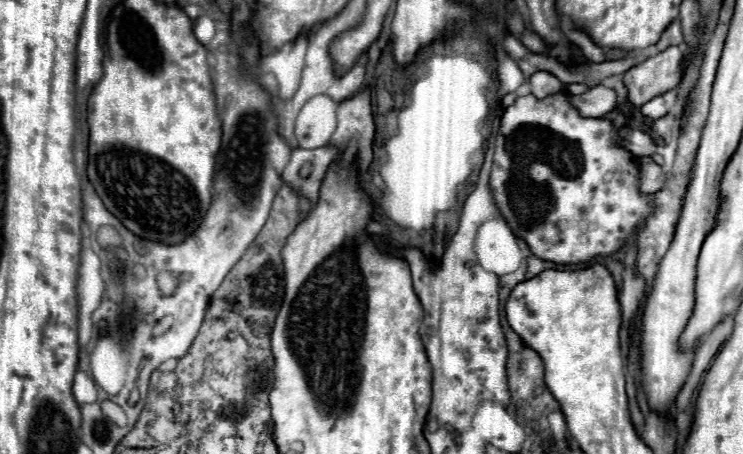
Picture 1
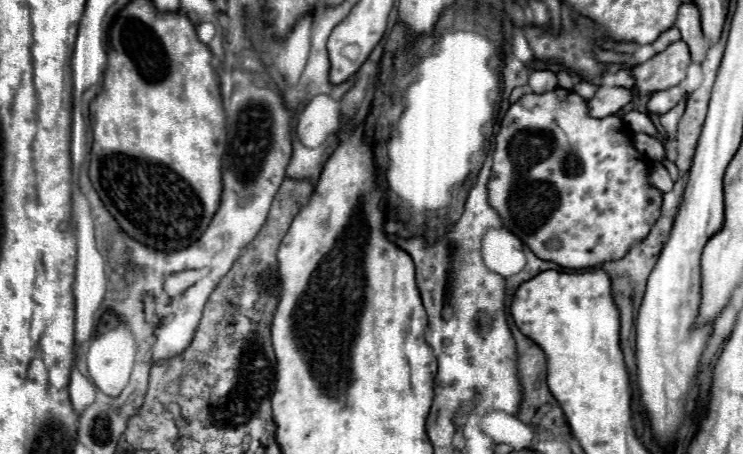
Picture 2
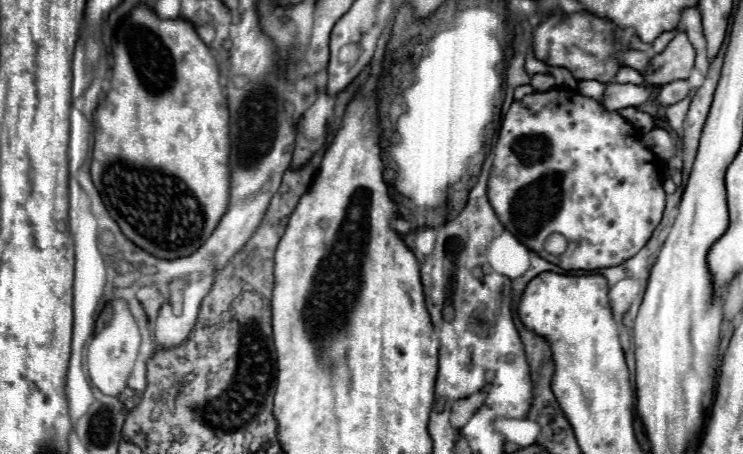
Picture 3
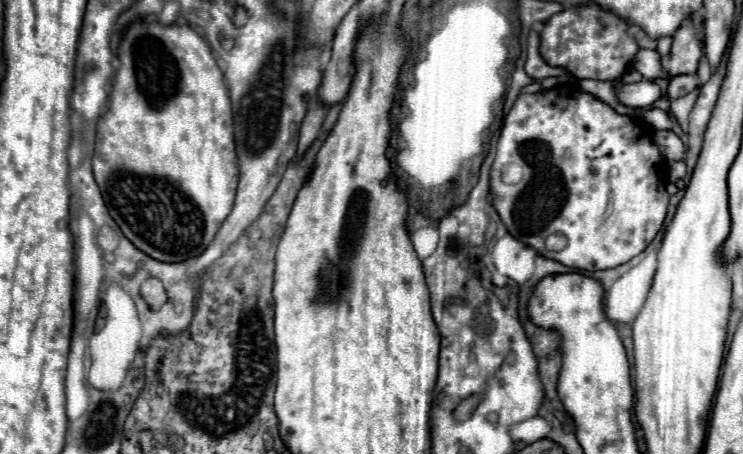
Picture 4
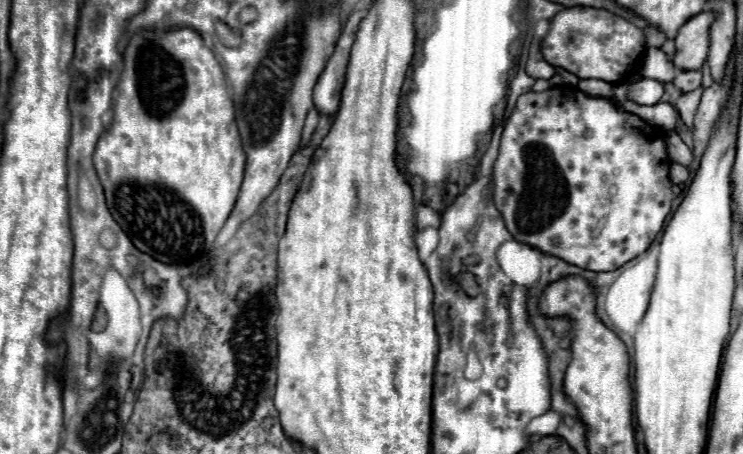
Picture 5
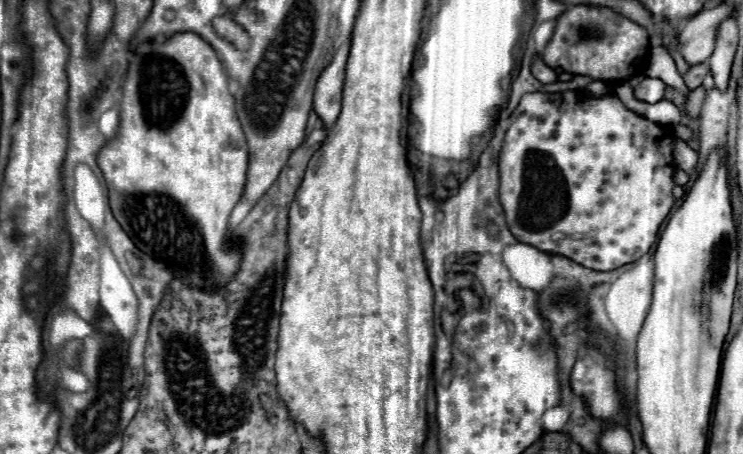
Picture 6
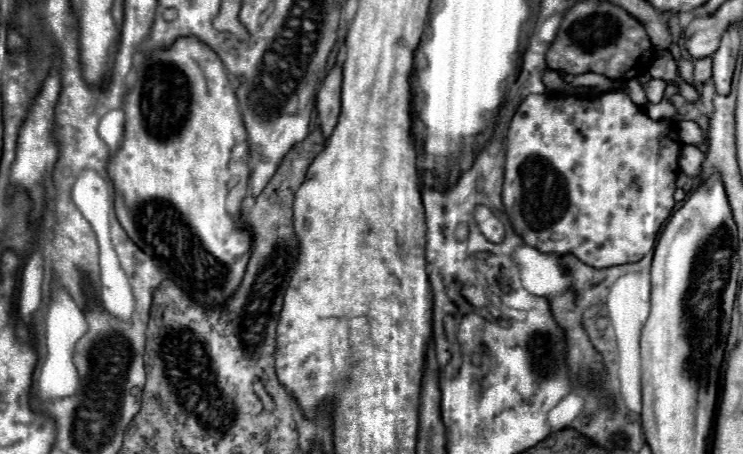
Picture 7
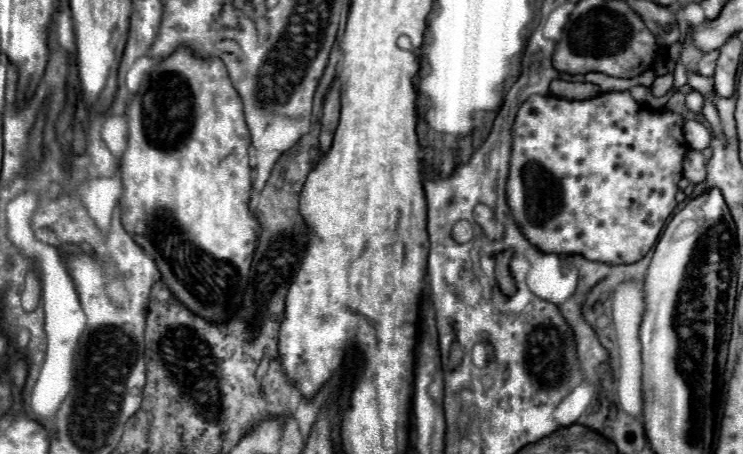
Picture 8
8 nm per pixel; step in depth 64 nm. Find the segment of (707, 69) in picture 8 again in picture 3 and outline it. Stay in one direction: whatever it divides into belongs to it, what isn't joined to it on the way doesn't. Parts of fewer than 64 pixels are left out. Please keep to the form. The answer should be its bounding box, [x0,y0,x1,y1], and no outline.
[654,80,690,106]

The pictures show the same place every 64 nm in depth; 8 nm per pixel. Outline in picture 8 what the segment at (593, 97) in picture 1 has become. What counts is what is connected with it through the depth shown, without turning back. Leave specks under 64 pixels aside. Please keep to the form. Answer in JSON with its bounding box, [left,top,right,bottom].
[650,74,674,98]

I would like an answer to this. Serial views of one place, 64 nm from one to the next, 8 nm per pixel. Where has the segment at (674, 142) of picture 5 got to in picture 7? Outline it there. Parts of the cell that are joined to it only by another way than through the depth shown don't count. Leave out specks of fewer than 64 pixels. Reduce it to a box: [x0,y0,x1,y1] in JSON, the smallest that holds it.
[678,144,702,176]

